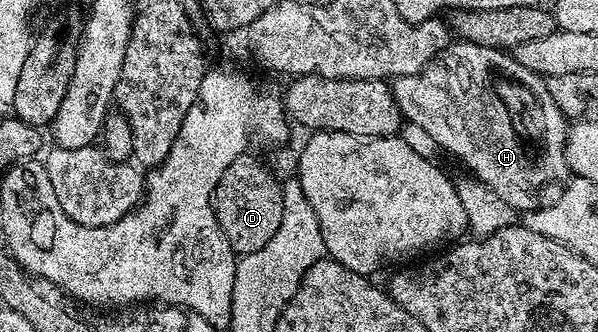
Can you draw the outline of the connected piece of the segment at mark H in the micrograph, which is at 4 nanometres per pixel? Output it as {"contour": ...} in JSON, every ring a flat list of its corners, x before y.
{"contour":[[454,40,420,73,393,79,392,89,403,119,424,128,436,140,439,151,455,154,470,169,467,171,496,192,511,210,529,212,550,206,566,189,568,119,556,108,545,81,524,68,513,53]]}

